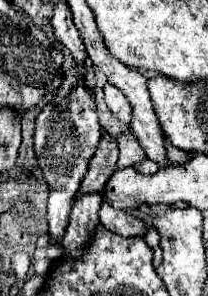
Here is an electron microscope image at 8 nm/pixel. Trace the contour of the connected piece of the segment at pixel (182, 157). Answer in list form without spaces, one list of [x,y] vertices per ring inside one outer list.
[[[166,139],[166,149],[170,153],[170,165],[180,165],[180,163],[186,163],[188,159],[192,159],[190,153],[182,153],[180,149],[174,149],[174,145],[170,145],[168,139]]]

